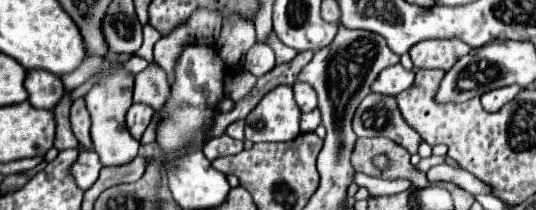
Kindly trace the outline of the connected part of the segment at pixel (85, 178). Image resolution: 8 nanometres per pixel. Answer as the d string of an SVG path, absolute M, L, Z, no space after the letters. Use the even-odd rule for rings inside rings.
M82 150L78 154L78 160L72 164L70 172L72 172L78 188L88 190L96 182L100 168L102 168L102 164L98 160L98 154L94 154L94 150Z

